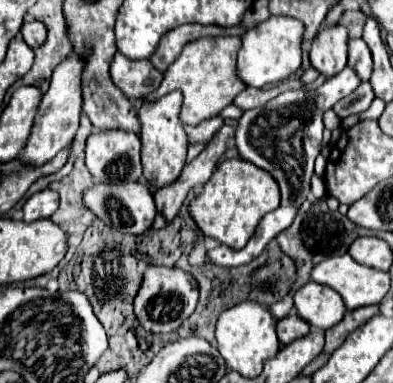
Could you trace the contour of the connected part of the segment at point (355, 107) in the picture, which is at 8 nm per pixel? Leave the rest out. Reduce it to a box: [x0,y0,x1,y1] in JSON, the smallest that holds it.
[334,84,374,118]

